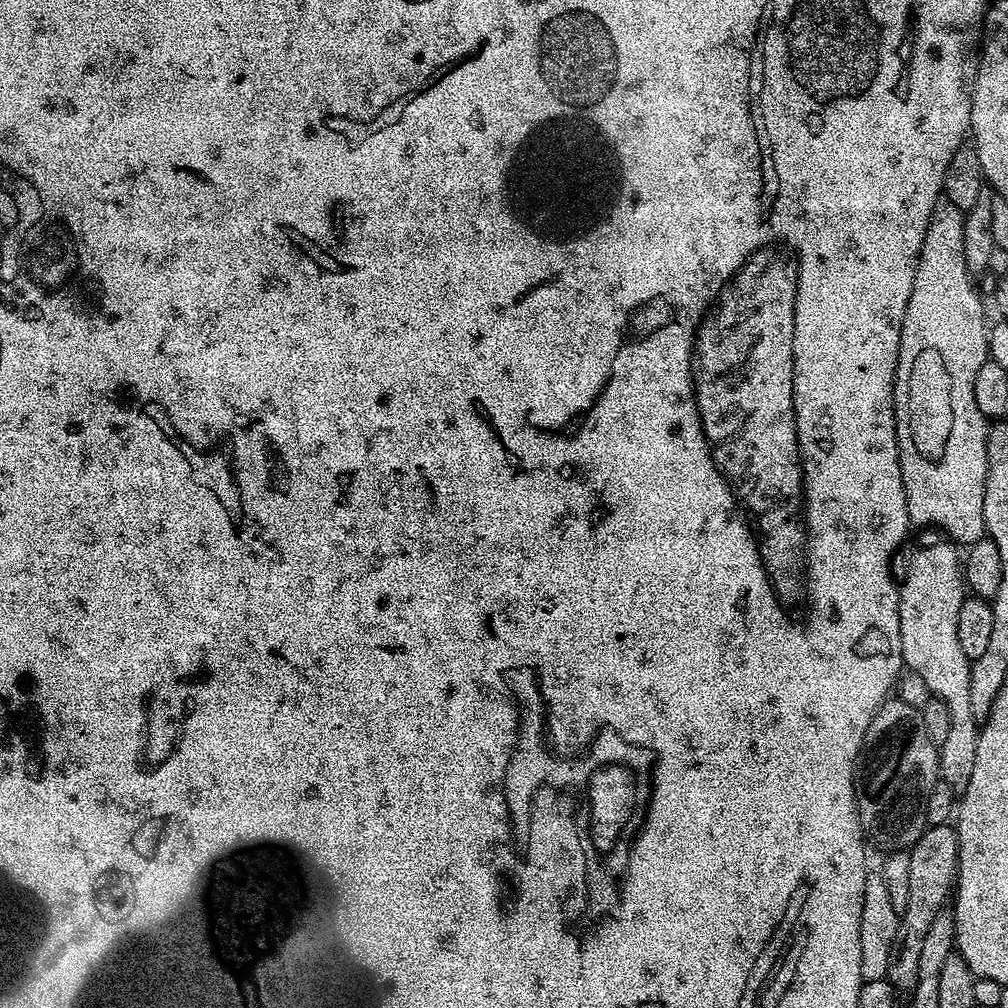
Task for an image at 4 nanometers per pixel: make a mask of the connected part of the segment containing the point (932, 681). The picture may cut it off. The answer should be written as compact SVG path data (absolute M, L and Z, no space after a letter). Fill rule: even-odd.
M951 543L948 544L928 544L925 548L920 548L912 556L912 561L908 564L908 573L904 576L904 584L899 585L898 591L900 601L898 602L898 626L900 627L900 645L902 646L902 658L904 659L904 668L910 672L916 672L921 676L926 686L931 690L933 697L941 700L946 706L946 710L950 710L950 722L956 720L956 728L960 728L960 724L968 724L968 728L972 728L977 722L974 718L974 710L970 710L970 670L972 669L970 661L966 658L966 654L962 654L962 646L958 642L958 610L962 606L962 602L966 599L966 581L962 571L961 553L956 553L957 549Z

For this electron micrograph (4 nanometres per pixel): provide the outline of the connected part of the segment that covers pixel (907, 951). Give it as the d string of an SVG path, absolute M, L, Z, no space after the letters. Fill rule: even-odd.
M951 823L936 824L933 828L925 827L915 846L907 853L908 885L907 896L902 901L905 912L899 915L900 925L890 950L890 966L887 980L898 990L911 990L918 978L918 954L922 954L922 942L926 930L945 911L947 902L956 886L956 869L960 866L958 838Z

